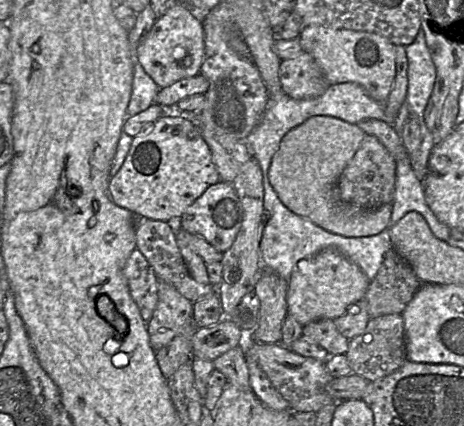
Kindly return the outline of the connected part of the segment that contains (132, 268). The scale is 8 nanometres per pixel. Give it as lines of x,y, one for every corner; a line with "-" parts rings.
134,249
130,254
123,274
142,318
149,322
158,301
158,278
139,249

